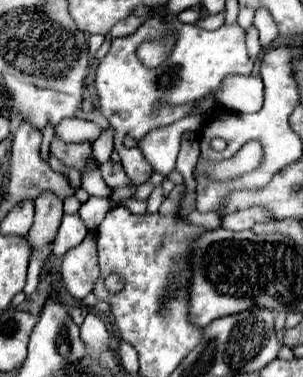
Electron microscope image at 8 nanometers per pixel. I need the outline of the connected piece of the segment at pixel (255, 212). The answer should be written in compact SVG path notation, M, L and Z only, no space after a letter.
M252 206L248 210L222 216L222 228L228 230L246 230L258 222L272 222L272 218L268 218L268 212L262 206Z

